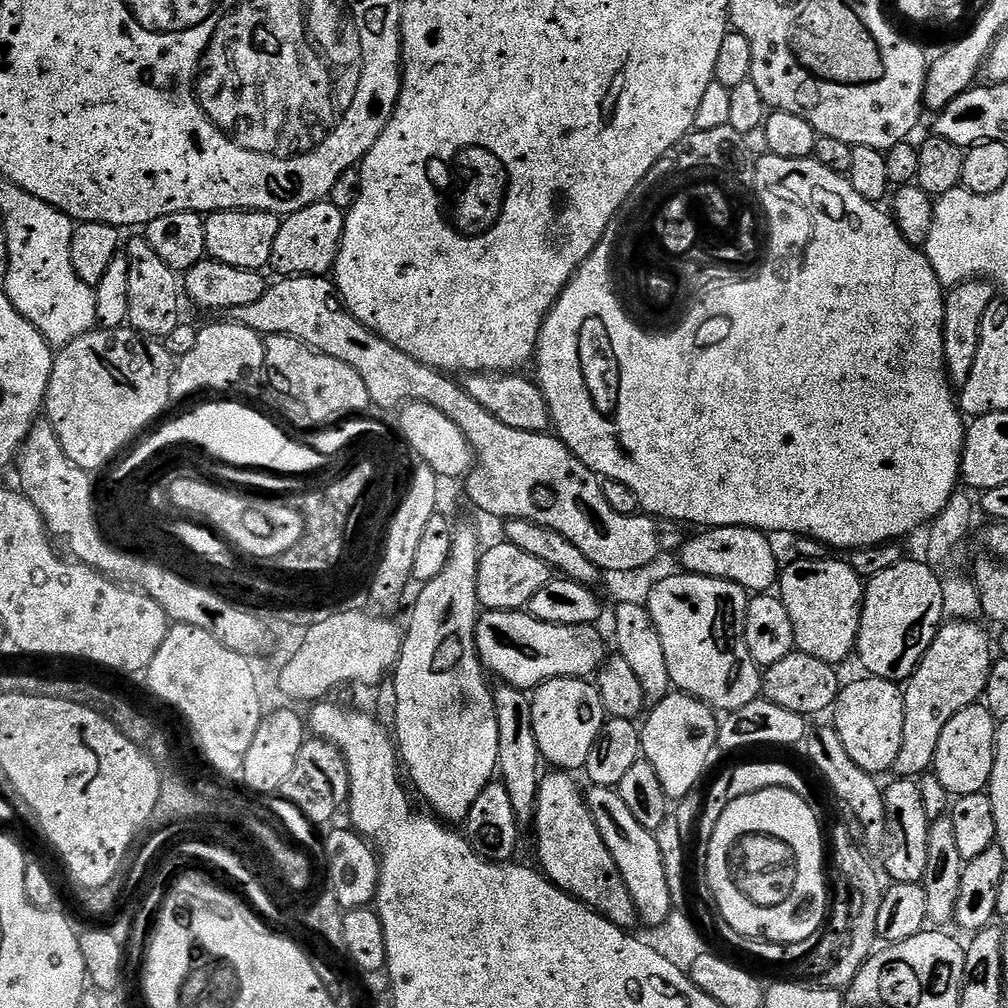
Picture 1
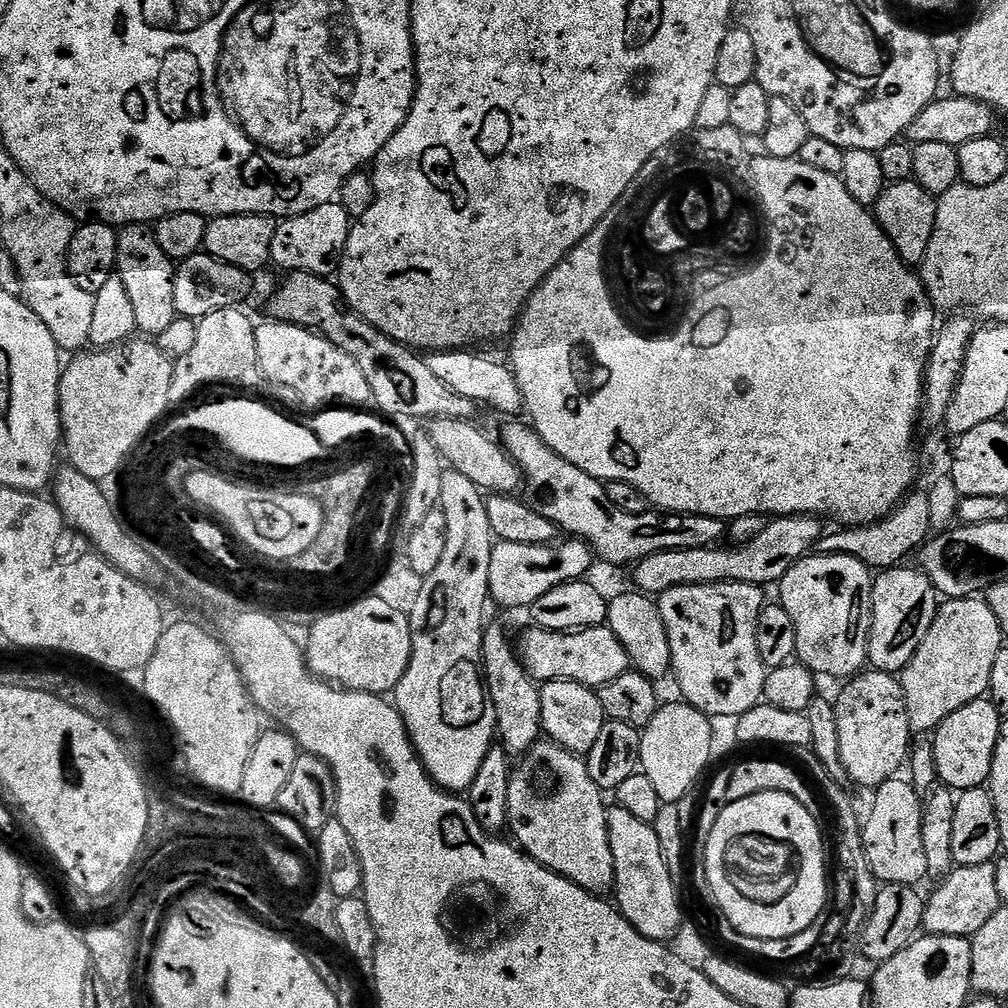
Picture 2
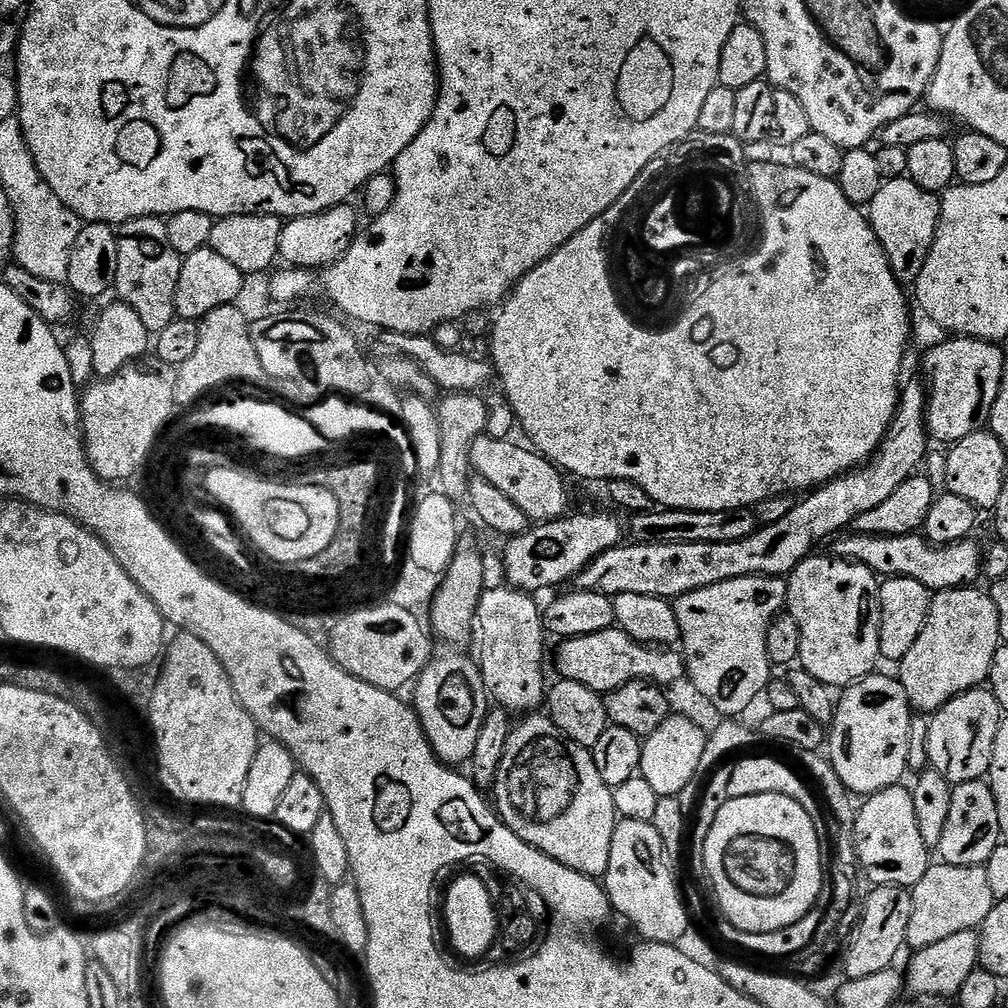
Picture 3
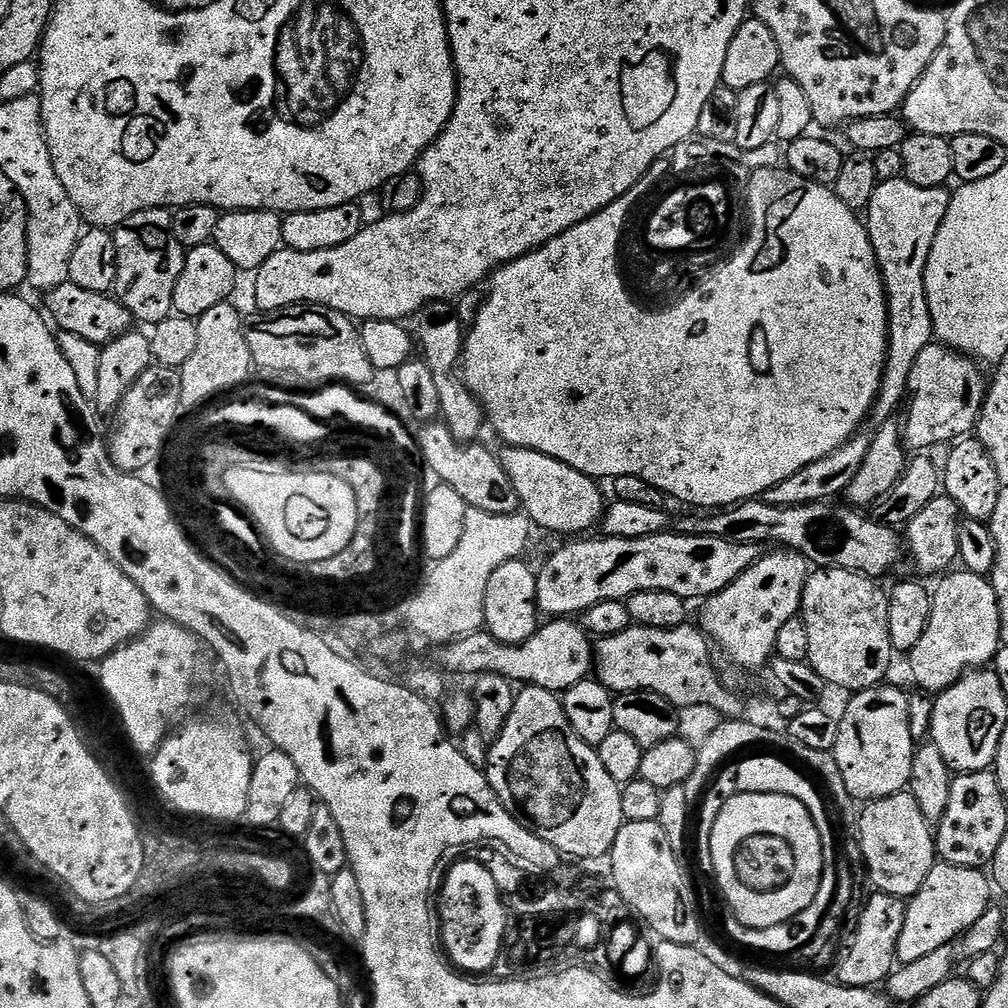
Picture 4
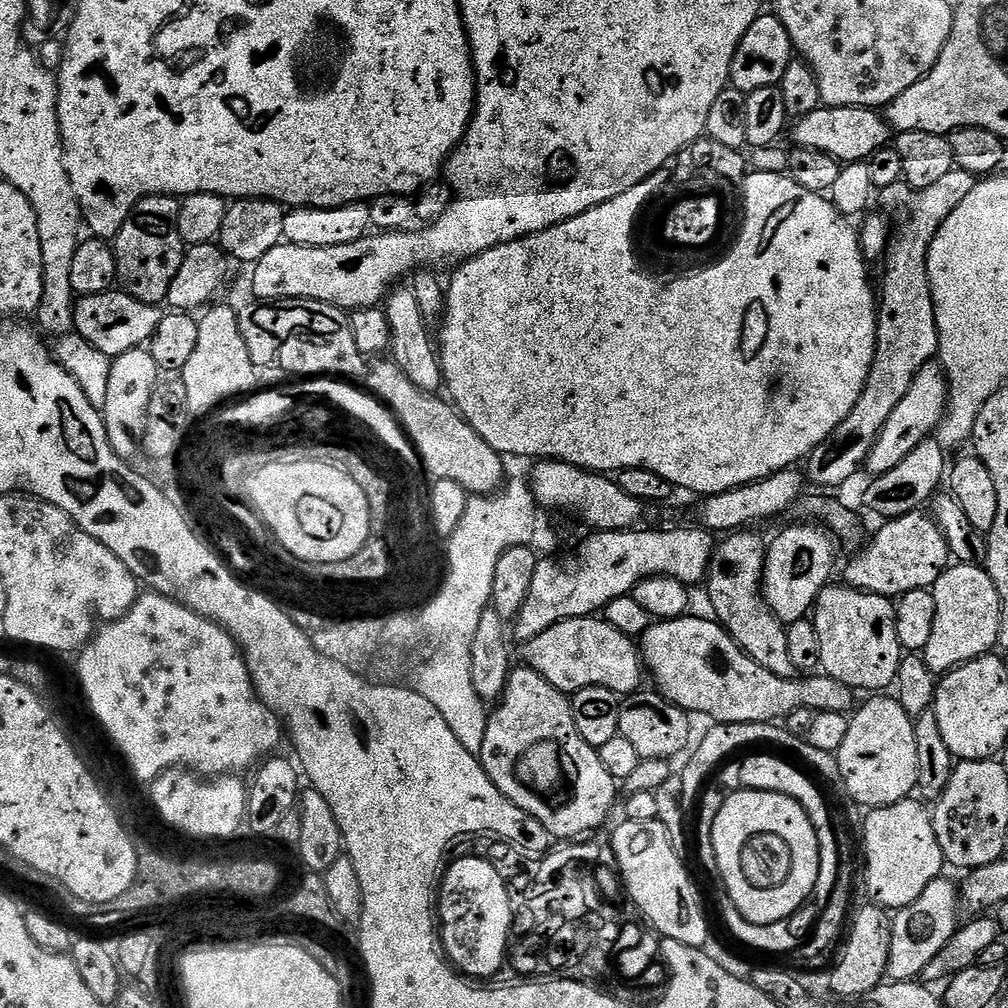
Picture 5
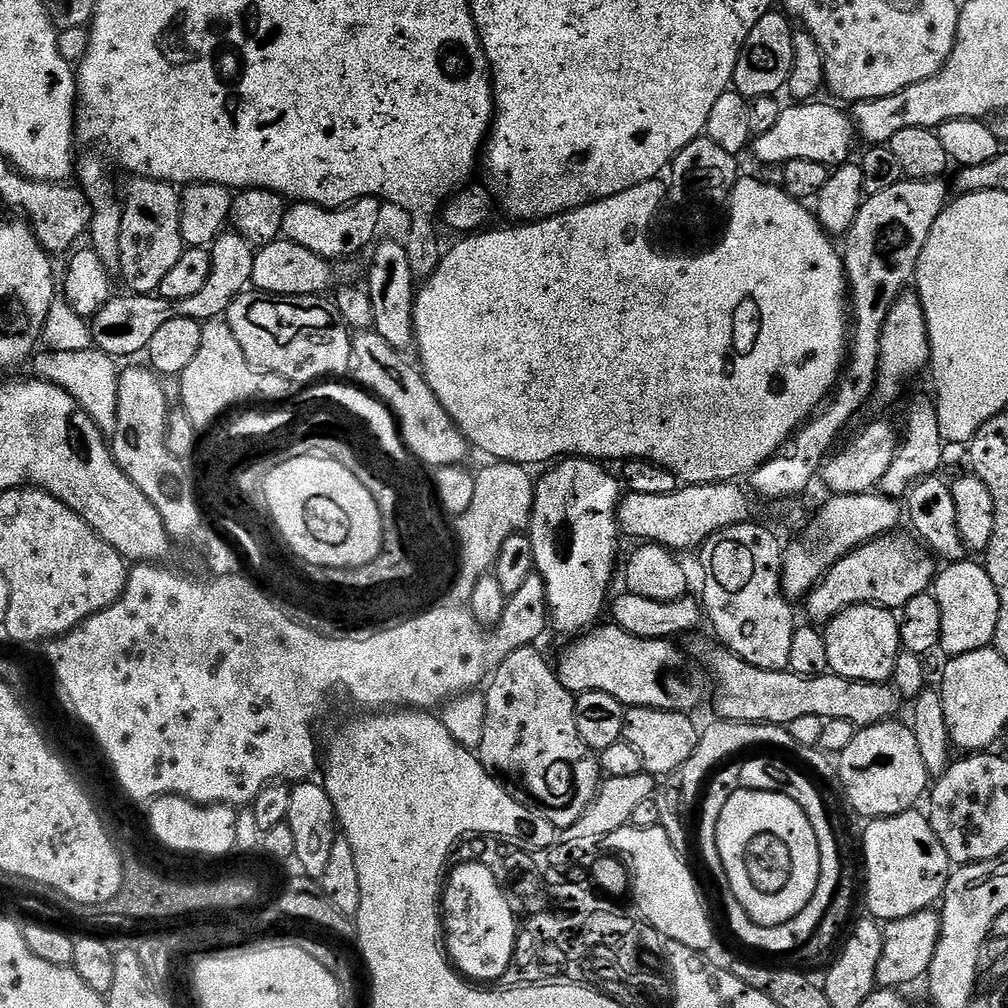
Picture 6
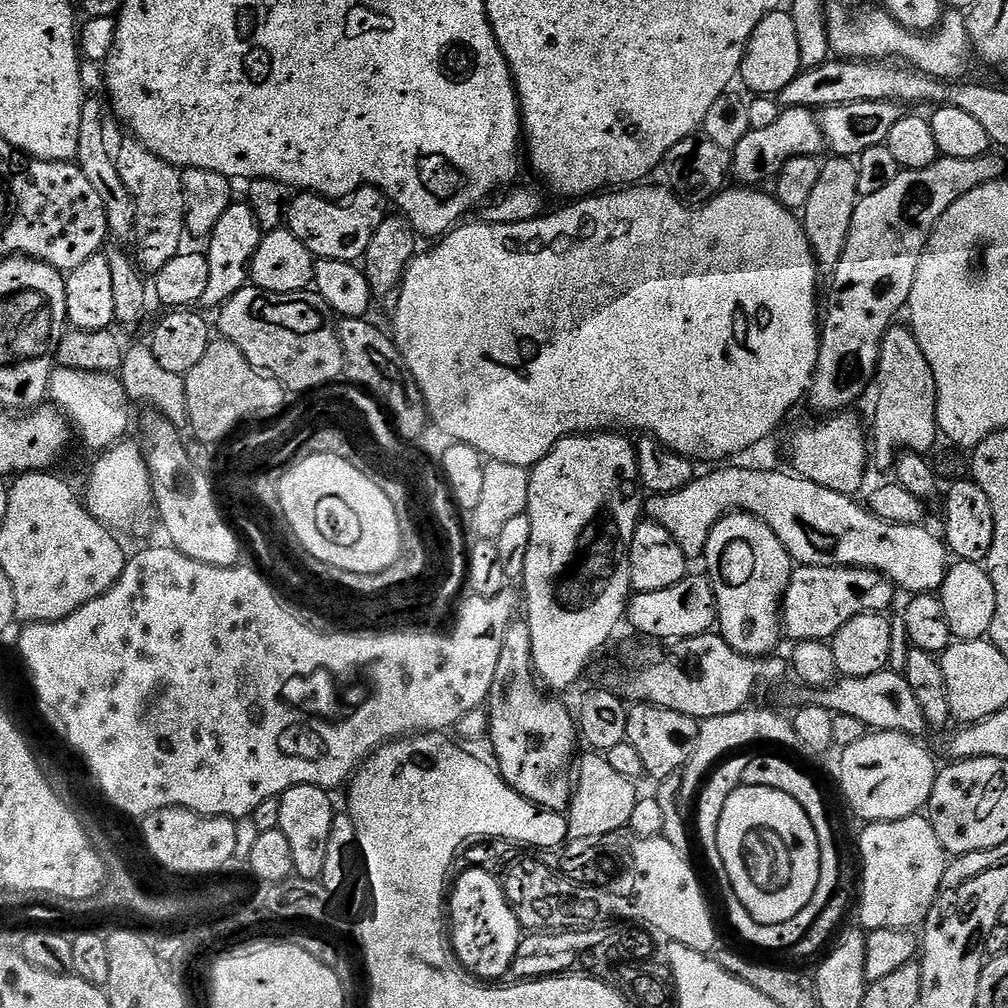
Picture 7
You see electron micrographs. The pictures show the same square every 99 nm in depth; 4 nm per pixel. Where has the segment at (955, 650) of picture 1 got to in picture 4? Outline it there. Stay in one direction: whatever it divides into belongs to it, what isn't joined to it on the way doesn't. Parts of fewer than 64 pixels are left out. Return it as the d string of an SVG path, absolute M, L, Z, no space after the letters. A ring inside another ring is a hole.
M954 570L947 573L938 583L940 583L938 588L933 591L930 622L927 623L922 638L918 640L918 645L908 653L912 678L919 685L917 687L928 694L939 694L960 680L967 671L989 665L995 659L998 648L1001 647L1000 611L991 581L973 572Z

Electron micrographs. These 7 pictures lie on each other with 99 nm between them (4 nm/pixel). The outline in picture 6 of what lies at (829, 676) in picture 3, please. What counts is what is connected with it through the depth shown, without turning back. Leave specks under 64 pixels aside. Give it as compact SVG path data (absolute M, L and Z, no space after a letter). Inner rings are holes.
M855 604L842 610L833 620L827 621L823 634L826 638L826 655L830 658L831 675L875 684L891 681L896 659L902 651L900 621L893 609L883 608L881 604Z

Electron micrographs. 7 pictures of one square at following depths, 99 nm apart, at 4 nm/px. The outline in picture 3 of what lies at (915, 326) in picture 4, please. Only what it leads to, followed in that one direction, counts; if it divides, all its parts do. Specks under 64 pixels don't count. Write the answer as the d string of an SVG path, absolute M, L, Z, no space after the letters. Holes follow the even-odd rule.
M901 178L885 180L878 194L874 194L874 202L866 205L868 222L890 262L890 270L894 270L905 286L915 285L918 274L922 274L922 266L926 266L940 221L940 202L937 193L922 190L913 180Z

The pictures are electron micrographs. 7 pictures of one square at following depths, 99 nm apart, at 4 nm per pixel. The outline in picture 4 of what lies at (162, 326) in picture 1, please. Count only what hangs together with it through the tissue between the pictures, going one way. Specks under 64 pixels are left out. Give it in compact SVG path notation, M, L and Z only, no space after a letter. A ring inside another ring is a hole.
M147 208L115 229L118 250L118 274L114 295L130 310L133 321L140 320L145 326L162 322L162 318L173 315L174 286L178 286L178 274L186 250L172 233L172 212L166 208Z

